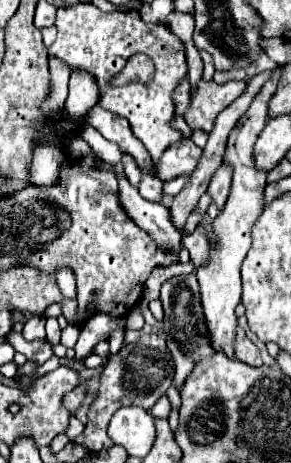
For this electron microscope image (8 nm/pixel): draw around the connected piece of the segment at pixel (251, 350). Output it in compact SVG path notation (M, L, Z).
M238 327L238 337L236 337L236 357L248 365L262 365L258 347L244 335L240 327Z

